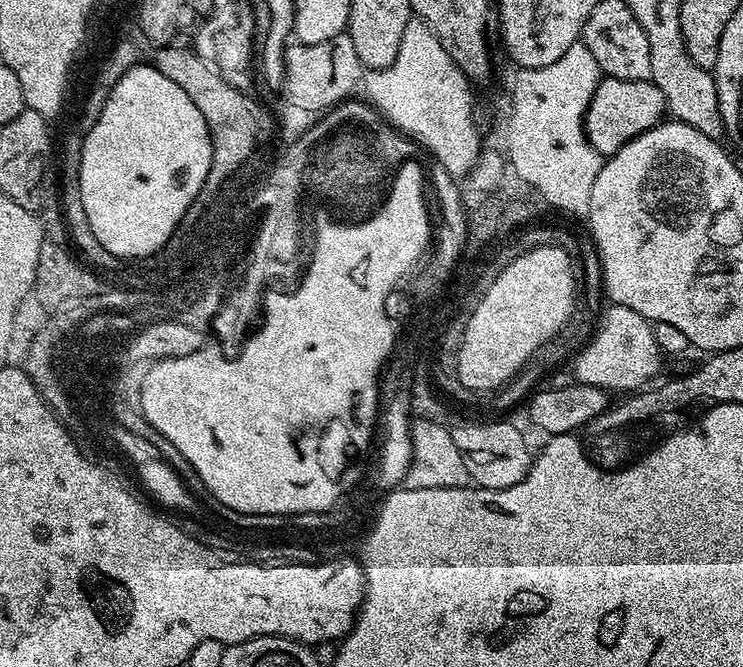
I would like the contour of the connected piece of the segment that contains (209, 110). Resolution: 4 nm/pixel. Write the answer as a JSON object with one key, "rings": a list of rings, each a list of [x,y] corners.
{"rings":[[[170,44],[165,47],[161,56],[152,64],[158,71],[178,83],[178,86],[185,90],[190,100],[194,102],[198,110],[201,111],[203,118],[206,120],[208,136],[211,138],[211,166],[207,171],[208,180],[221,180],[223,177],[235,172],[240,164],[249,161],[252,158],[250,149],[254,146],[254,125],[253,121],[257,105],[248,98],[247,93],[232,87],[231,84],[220,74],[209,61],[201,58],[198,53],[191,49],[176,48],[177,45]]]}

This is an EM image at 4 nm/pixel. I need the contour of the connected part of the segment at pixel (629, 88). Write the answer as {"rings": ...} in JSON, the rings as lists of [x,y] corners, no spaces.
{"rings":[[[609,76],[601,79],[594,98],[590,98],[588,113],[584,116],[584,132],[588,135],[588,144],[607,158],[626,142],[661,123],[665,116],[664,95],[651,80],[619,80]]]}

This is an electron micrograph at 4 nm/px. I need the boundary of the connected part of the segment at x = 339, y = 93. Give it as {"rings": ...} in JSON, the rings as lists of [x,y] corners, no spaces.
{"rings":[[[347,34],[326,38],[326,42],[302,44],[292,42],[284,50],[284,86],[282,96],[285,101],[323,114],[330,108],[349,99],[362,73],[358,50]]]}

